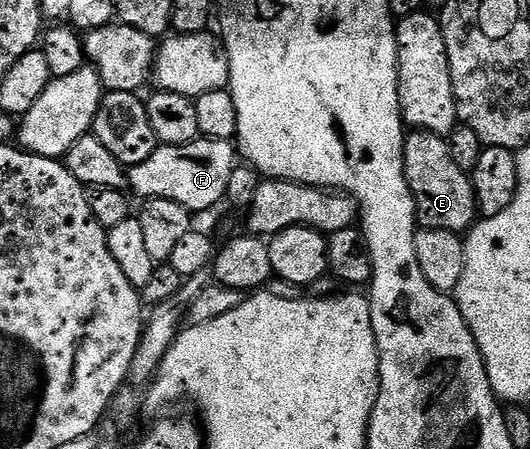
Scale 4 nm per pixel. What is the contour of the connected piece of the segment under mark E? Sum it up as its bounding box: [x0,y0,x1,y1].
[403,130,477,235]

